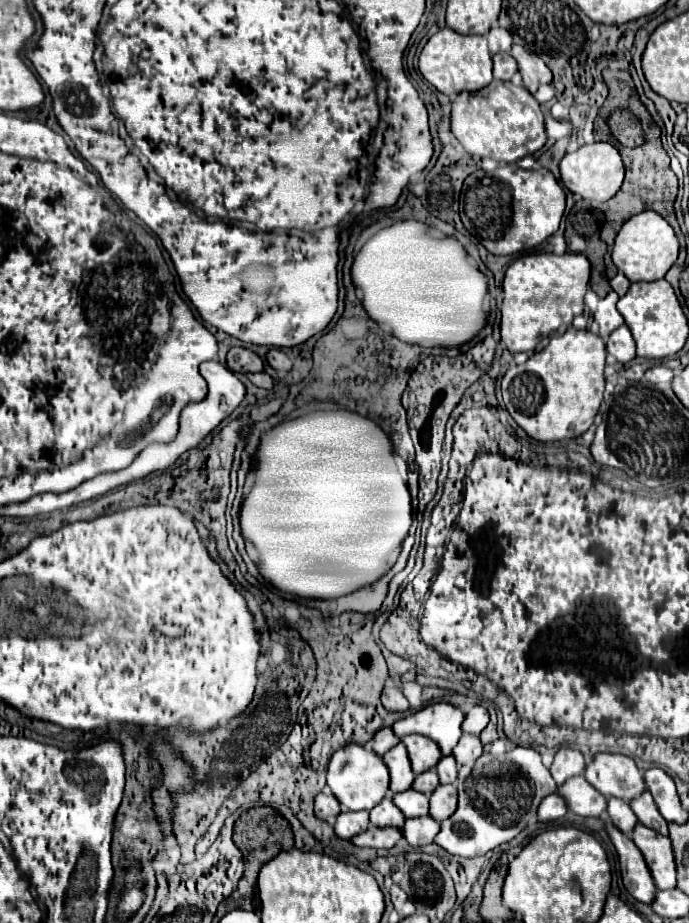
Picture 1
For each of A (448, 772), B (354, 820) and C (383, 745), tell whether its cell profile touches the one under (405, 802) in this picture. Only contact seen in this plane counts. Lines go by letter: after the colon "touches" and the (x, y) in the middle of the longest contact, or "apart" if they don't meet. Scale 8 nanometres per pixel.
A: apart
B: apart
C: apart

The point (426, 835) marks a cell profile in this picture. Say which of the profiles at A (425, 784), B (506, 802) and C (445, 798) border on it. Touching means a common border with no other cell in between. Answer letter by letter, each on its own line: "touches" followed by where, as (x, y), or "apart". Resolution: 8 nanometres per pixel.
A: apart
B: touches (436, 834)
C: touches (434, 818)

